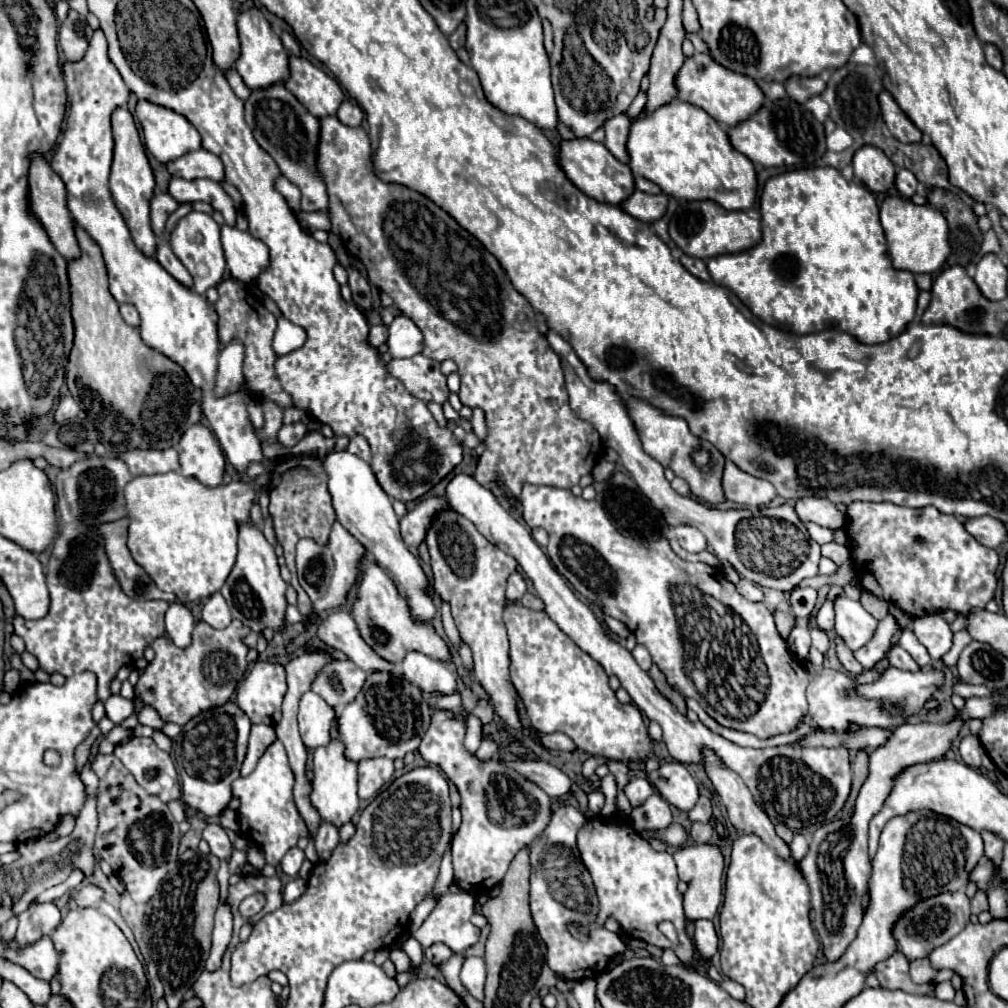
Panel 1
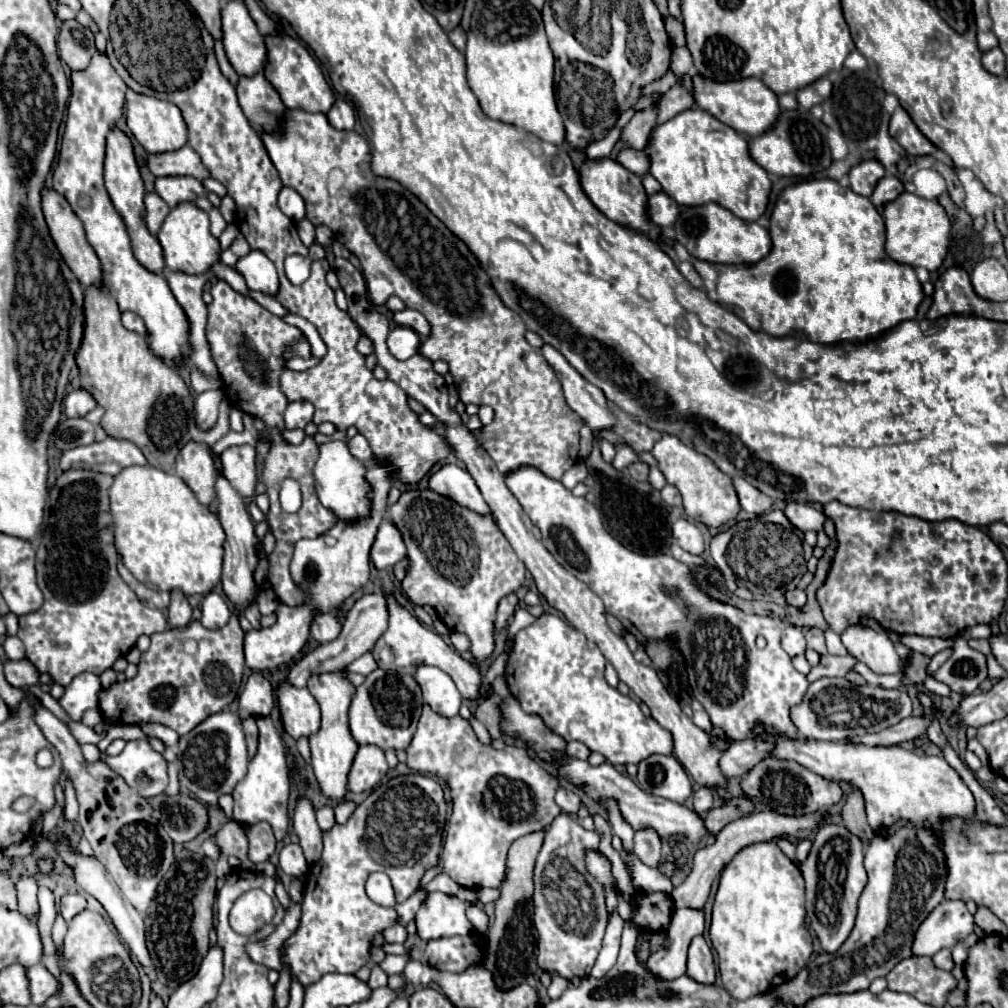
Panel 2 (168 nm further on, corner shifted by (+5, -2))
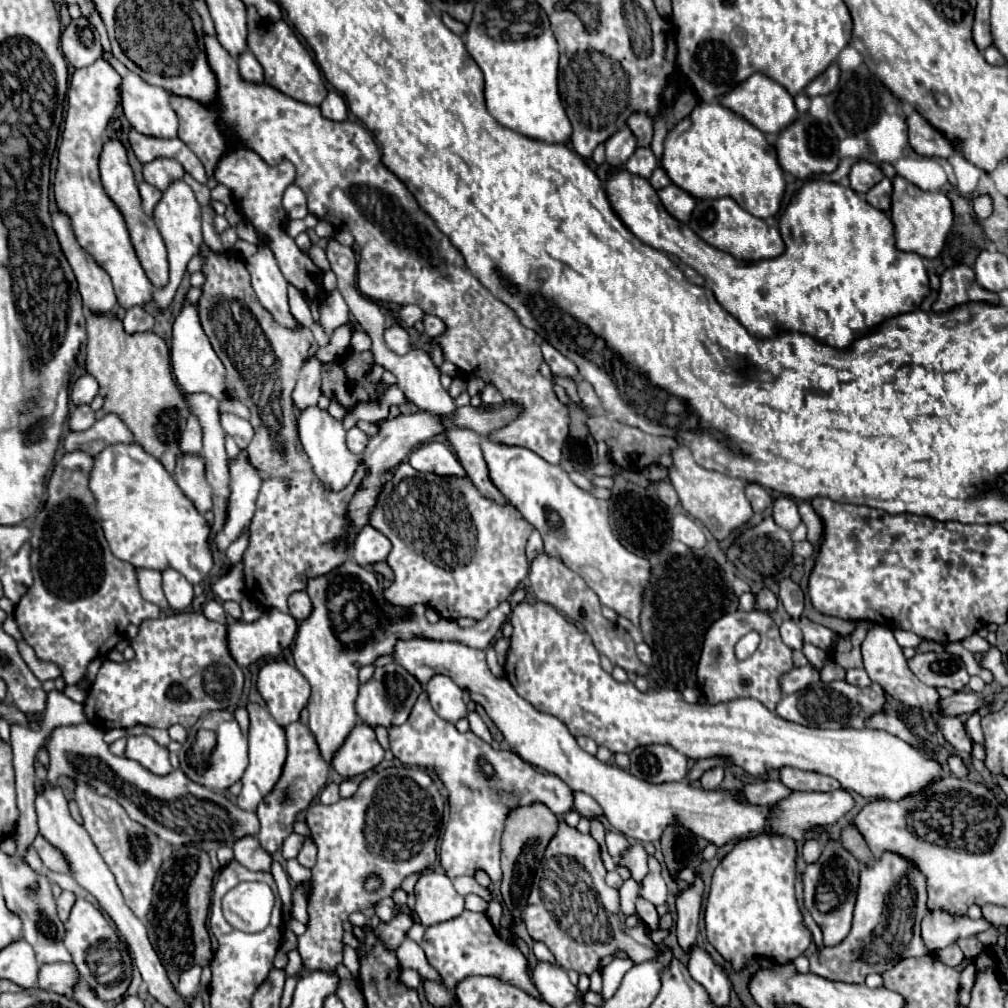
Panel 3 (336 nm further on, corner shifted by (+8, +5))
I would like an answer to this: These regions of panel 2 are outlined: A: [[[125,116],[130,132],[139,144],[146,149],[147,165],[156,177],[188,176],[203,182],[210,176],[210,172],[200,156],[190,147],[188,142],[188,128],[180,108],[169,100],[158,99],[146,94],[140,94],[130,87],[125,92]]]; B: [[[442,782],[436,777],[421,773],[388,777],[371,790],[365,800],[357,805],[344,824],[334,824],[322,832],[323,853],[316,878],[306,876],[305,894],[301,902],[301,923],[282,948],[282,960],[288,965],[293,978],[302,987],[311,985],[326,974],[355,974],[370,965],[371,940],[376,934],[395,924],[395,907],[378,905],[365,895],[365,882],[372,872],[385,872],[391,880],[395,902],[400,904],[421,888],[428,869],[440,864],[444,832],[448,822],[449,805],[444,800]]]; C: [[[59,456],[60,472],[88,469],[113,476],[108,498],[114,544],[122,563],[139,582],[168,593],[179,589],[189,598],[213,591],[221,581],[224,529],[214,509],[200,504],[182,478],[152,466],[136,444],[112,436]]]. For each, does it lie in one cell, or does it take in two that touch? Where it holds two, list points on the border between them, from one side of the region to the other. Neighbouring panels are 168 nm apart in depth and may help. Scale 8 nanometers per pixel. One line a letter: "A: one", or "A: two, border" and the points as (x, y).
A: two, border (187, 143), (172, 151), (147, 153)
B: one
C: two, border (148, 464), (128, 465), (113, 476)

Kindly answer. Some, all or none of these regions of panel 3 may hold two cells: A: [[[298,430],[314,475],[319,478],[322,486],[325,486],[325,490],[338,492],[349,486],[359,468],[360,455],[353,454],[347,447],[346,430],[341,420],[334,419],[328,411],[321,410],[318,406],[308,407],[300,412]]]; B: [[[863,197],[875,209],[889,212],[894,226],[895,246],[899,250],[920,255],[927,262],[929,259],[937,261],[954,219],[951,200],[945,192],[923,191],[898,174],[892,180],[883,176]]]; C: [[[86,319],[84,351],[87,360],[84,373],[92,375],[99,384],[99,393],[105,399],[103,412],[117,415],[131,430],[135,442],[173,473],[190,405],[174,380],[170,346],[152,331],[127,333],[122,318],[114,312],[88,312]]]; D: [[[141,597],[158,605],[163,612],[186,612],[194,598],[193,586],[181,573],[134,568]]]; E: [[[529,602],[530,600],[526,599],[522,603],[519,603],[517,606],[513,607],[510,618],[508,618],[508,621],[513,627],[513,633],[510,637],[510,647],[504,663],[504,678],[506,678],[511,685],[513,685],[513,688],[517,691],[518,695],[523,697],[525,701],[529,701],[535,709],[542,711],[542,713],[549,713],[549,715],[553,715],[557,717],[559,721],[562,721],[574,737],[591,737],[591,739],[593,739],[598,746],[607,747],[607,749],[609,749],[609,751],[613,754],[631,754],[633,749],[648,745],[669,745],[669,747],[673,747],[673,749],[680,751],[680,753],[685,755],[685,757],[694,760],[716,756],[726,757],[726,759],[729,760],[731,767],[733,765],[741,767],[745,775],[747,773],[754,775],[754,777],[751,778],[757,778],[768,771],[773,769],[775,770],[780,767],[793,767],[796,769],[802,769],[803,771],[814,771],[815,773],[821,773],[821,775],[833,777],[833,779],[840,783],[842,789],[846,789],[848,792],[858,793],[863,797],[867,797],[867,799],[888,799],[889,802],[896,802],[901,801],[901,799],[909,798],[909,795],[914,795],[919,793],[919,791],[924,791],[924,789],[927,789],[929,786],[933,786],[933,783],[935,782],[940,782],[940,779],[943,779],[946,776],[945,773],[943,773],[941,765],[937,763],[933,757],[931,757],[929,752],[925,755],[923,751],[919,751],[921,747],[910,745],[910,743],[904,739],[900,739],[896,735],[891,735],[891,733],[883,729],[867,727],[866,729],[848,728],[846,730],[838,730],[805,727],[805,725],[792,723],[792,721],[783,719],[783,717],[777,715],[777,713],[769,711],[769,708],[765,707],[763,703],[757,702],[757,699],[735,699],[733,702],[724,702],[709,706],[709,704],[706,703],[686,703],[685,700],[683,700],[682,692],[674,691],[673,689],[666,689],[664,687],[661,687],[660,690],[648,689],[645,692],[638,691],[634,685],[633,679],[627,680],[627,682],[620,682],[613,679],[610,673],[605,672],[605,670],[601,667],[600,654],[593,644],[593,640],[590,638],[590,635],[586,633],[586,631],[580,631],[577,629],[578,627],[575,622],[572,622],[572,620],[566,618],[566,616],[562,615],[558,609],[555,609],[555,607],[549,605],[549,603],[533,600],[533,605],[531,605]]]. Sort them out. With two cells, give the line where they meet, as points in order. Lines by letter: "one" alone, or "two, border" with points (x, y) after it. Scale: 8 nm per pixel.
A: one
B: two, border (892, 180), (890, 196), (889, 211)
C: one
D: two, border (162, 572), (161, 591), (167, 601), (168, 608)
E: one

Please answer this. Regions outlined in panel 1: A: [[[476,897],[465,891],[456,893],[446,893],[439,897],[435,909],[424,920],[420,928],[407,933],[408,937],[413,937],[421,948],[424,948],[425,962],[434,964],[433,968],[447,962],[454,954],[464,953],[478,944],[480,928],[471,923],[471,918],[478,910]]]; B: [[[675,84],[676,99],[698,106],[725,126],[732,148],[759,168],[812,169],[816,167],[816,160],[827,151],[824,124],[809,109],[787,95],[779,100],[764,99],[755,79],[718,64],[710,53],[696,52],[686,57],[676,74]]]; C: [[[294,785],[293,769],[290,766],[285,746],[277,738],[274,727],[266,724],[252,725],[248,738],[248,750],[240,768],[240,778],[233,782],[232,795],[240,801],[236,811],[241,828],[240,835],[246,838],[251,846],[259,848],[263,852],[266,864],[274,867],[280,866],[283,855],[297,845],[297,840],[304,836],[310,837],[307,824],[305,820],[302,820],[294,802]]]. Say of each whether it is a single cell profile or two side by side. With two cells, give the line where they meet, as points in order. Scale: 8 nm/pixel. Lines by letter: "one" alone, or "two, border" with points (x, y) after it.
A: two, border (424, 949), (433, 943), (441, 942), (454, 953)
B: two, border (764, 99), (757, 109), (745, 119), (725, 127)
C: two, border (277, 738), (258, 758), (253, 769), (246, 776), (240, 777)

